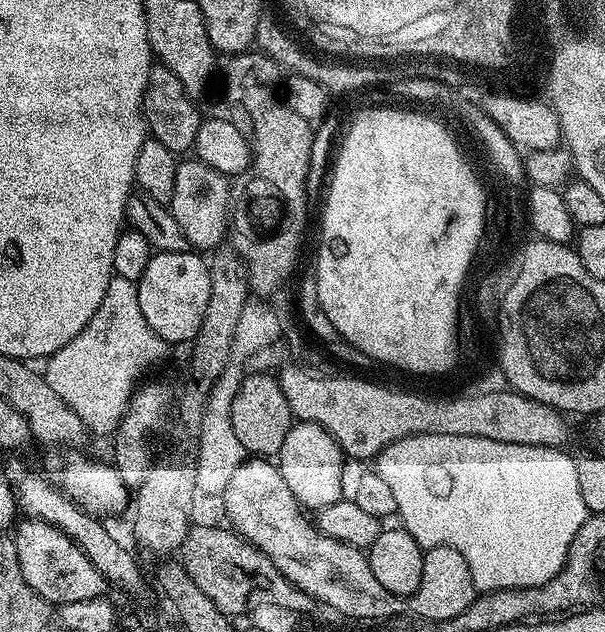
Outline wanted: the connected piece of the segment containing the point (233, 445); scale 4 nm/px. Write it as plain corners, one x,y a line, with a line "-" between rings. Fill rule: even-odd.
234,364
227,365
226,369
219,374
218,381
214,383
214,388
209,391
206,399
206,414
202,418
202,429
197,439
199,440
198,462
196,461
194,466
196,484
201,493
222,495
224,488
228,488
228,480
232,480
232,472
236,472
236,468
240,468
240,464
248,457
232,428
232,400
236,396
242,379
243,375
238,374

